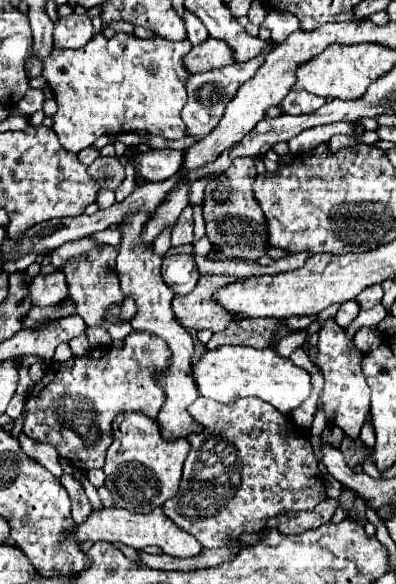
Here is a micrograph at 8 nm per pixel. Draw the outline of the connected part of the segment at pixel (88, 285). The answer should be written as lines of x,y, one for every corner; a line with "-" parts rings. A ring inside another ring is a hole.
105,245
99,247
97,251
89,251
89,259
69,259
69,263
65,263
63,267
63,273
69,281
69,297
77,303
77,313
85,319
85,323
105,327
113,339
125,339
131,333
129,323
107,323
105,319
105,311
113,303
123,301
119,279
115,275
105,275
105,267
115,267
115,257
117,257
117,247

